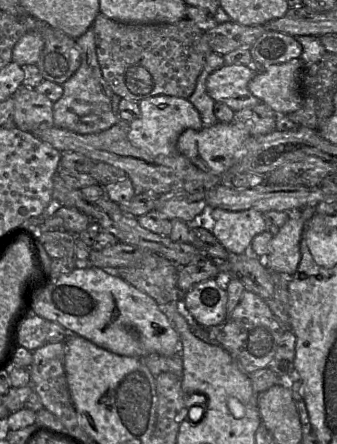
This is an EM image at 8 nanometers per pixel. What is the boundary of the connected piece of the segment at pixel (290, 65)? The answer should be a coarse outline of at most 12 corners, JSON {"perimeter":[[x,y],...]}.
{"perimeter":[[301,58],[261,67],[248,88],[277,115],[302,106]]}

